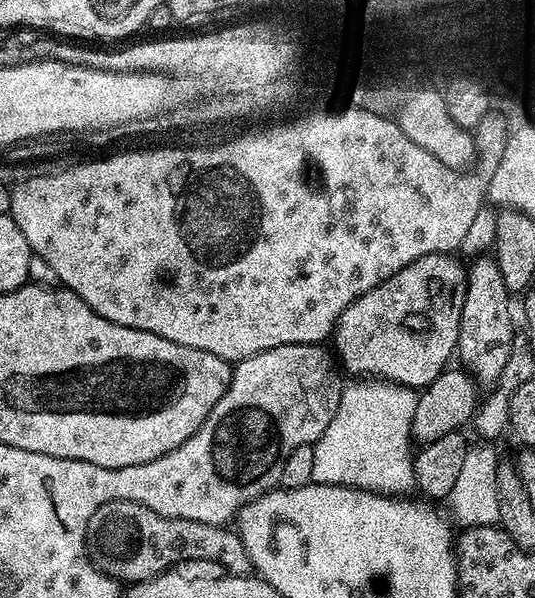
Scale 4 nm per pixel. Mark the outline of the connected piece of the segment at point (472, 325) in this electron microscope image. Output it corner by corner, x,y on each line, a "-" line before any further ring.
495,258
480,259
473,267
469,266
466,271
466,282
468,288
464,294
464,304
462,305
462,317
460,318
460,336
458,337
458,359
461,359
463,370
475,380
477,384
488,383
495,385
499,381
499,374
502,373
503,366
510,354
511,341
514,334
512,328
512,311
508,308
510,292
506,289
506,281
502,279
502,273

